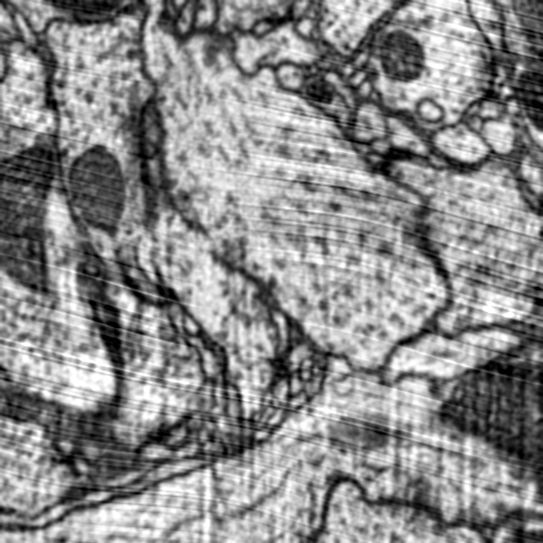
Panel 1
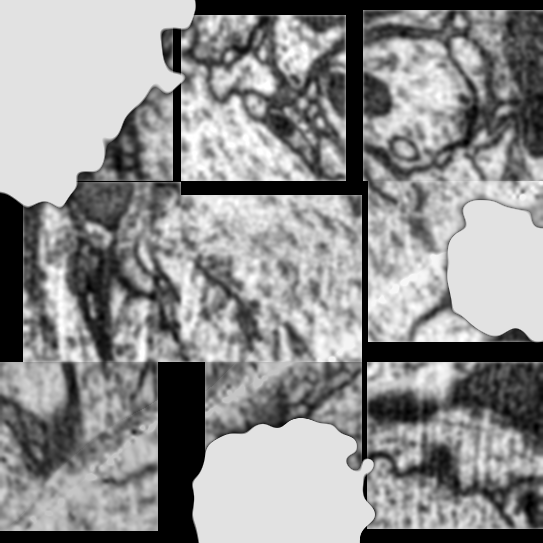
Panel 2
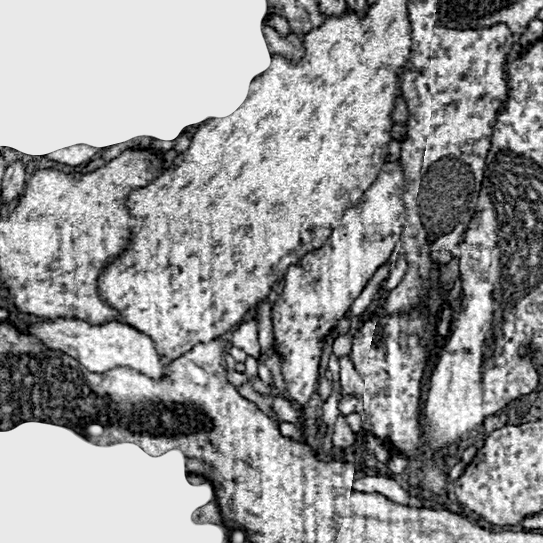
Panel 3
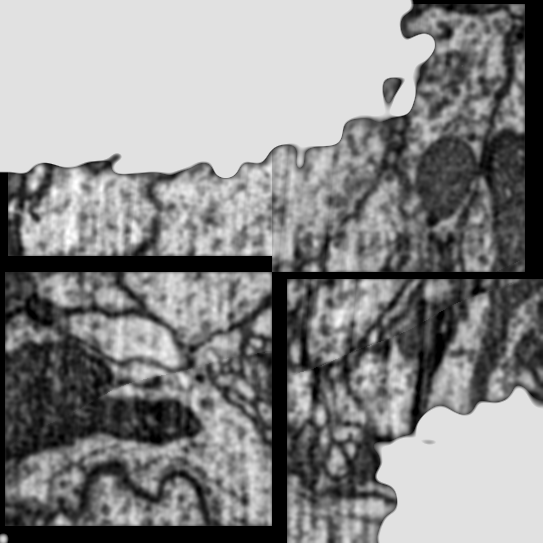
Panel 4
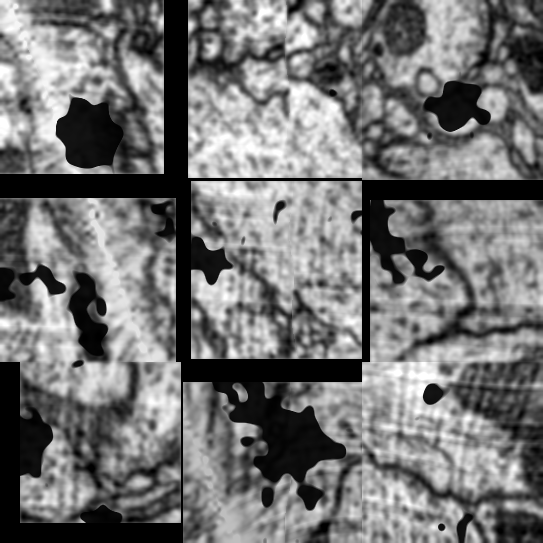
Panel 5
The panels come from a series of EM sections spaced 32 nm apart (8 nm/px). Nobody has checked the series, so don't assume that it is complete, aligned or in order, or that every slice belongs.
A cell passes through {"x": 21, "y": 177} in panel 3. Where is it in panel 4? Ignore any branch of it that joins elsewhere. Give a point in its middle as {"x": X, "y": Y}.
{"x": 36, "y": 174}

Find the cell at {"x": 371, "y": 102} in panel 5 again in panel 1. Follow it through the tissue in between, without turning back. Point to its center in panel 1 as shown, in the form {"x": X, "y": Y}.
{"x": 369, "y": 120}

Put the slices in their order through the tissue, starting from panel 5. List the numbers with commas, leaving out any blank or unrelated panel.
5, 1, 2, 3, 4

